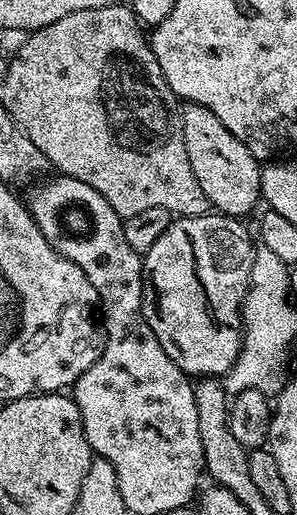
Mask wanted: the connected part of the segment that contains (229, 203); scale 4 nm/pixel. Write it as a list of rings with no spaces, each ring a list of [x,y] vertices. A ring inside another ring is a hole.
[[[186,104],[181,110],[183,119],[183,143],[187,143],[187,159],[191,159],[191,171],[195,171],[195,179],[199,179],[199,187],[203,187],[203,195],[207,195],[210,206],[216,212],[227,216],[245,219],[245,216],[262,200],[261,170],[258,158],[244,145],[219,118],[211,115],[207,107]]]

